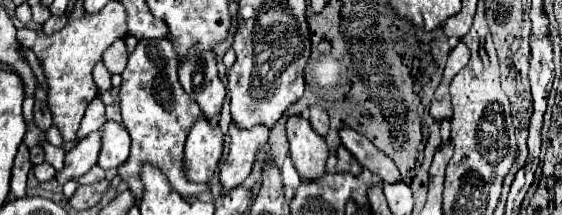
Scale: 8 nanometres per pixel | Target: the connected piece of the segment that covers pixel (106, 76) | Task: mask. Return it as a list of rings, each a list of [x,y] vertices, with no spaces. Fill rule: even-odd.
[[[98,61],[98,63],[94,65],[94,81],[96,81],[96,85],[98,85],[100,89],[110,89],[110,73],[108,73],[108,69],[104,67],[102,61]]]

